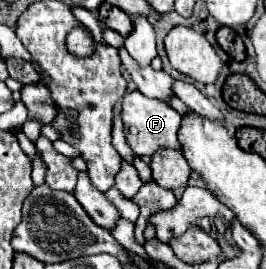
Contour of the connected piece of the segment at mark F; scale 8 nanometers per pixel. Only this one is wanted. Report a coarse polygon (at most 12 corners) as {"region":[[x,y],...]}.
{"region":[[141,91],[123,97],[135,155],[181,151],[181,115]]}

